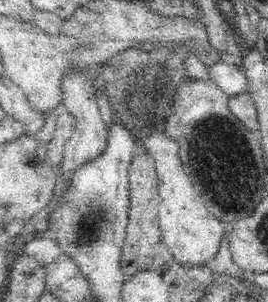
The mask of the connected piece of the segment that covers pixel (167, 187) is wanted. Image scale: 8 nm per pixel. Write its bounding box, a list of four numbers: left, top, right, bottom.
[140,127,226,267]

